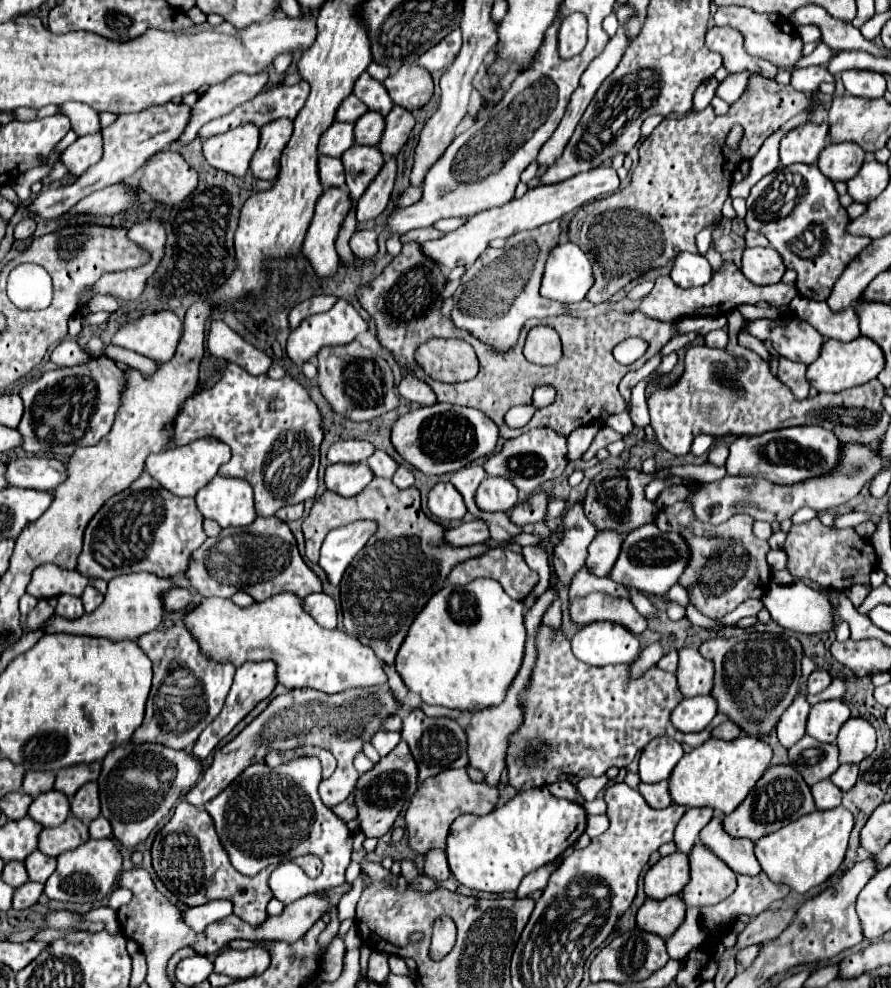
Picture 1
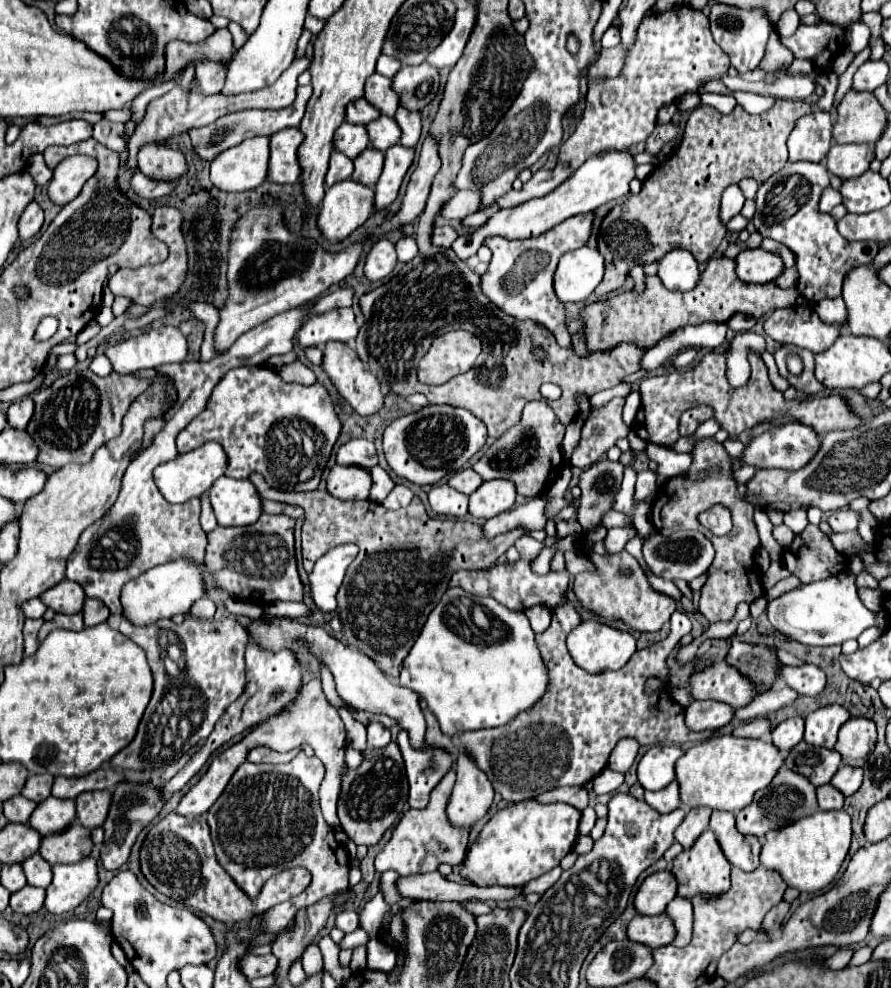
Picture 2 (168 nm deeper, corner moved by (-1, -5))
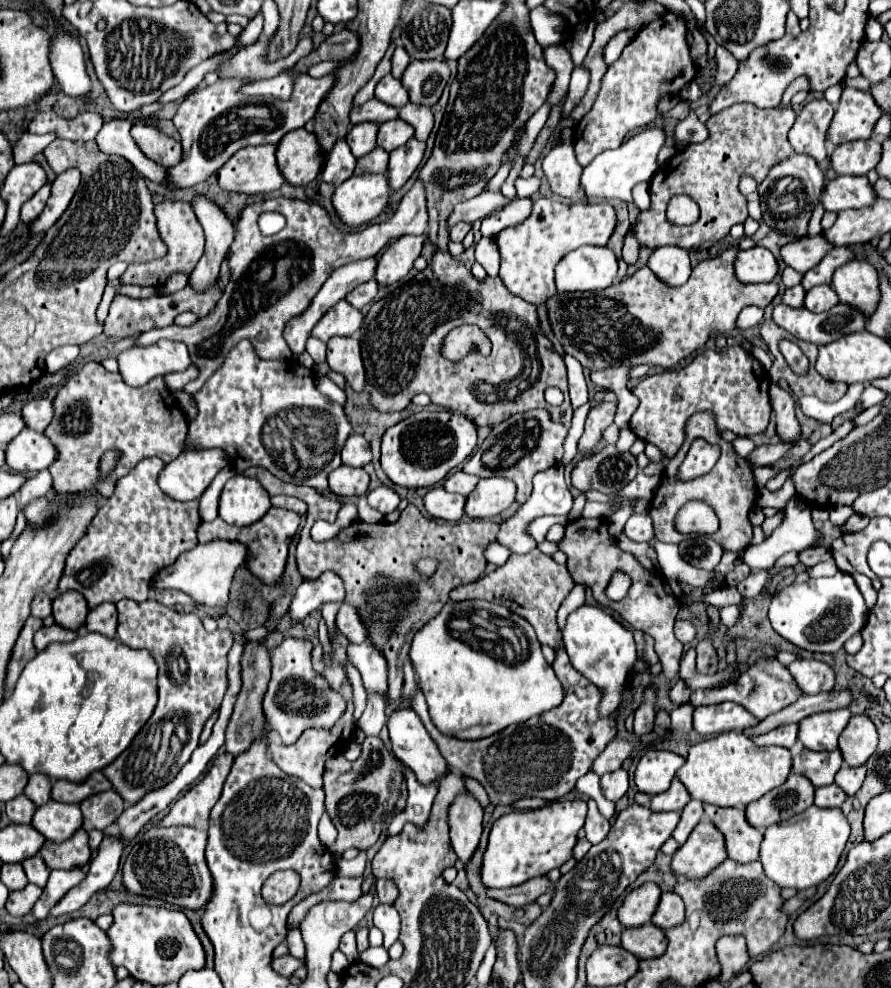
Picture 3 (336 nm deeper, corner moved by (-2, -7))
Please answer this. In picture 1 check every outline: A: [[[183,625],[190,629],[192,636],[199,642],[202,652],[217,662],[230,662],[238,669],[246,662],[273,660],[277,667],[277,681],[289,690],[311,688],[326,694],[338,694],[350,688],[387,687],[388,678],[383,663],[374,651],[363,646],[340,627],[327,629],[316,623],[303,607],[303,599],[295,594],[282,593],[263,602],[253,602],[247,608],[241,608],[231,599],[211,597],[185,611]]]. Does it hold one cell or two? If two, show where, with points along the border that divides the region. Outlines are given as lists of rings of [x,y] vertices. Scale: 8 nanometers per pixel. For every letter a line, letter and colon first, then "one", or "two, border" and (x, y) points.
A: one

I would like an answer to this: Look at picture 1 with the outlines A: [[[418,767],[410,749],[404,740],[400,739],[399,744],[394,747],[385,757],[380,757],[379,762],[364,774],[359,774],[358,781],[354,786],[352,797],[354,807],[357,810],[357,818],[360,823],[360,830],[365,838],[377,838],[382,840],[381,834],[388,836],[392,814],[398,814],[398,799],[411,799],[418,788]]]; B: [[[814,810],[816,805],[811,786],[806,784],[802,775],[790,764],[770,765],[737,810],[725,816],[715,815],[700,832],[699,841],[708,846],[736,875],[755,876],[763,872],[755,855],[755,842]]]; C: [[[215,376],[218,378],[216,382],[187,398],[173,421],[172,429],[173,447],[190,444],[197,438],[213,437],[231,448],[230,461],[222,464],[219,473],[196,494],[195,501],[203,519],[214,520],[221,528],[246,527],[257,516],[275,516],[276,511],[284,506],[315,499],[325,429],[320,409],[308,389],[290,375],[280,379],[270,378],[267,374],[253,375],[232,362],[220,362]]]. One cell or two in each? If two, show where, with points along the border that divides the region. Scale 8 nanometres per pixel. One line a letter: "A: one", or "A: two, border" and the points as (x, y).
A: one
B: two, border (722, 816), (723, 828), (728, 833), (735, 837), (745, 837), (754, 843)
C: two, border (218, 473), (224, 476), (244, 478), (251, 485), (254, 512), (257, 515)

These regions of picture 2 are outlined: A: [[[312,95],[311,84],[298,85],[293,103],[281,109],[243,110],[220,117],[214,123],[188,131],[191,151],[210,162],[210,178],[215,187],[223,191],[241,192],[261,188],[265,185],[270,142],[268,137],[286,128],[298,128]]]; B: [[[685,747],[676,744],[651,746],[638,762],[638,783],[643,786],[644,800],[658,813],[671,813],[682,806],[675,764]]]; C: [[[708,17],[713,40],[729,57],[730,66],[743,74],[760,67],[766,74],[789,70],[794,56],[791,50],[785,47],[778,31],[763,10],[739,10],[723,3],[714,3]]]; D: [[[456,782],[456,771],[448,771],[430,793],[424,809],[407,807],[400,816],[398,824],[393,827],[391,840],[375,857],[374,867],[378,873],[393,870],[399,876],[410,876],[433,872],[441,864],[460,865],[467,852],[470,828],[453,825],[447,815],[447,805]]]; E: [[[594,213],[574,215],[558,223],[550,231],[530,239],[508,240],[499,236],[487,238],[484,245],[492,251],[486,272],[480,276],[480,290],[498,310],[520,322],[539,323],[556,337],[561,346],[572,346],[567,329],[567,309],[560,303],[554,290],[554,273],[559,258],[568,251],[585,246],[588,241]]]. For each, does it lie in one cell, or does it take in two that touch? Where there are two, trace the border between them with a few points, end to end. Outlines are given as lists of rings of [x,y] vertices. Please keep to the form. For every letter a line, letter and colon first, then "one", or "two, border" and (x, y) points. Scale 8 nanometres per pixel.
A: two, border (267, 137), (265, 135), (256, 135), (244, 138), (233, 146), (225, 148), (209, 161)
B: two, border (675, 780), (673, 779), (659, 790), (644, 790)
C: two, border (773, 30), (767, 35), (763, 56), (758, 62), (758, 66)
D: one
E: one

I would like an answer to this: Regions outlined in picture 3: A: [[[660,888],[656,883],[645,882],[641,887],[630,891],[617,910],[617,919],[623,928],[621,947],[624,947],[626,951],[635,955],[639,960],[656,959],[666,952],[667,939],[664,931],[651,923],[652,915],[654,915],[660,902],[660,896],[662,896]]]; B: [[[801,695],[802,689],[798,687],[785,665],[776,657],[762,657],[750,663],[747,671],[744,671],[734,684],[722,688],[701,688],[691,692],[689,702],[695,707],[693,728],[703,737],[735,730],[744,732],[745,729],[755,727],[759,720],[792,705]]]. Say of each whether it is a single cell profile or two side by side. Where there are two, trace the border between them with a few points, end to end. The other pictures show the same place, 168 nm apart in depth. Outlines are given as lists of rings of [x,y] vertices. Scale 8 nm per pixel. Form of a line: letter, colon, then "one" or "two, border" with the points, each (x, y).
A: two, border (650, 922), (648, 921), (640, 926), (623, 928)
B: two, border (695, 708), (698, 705), (733, 701), (741, 704), (758, 720)

